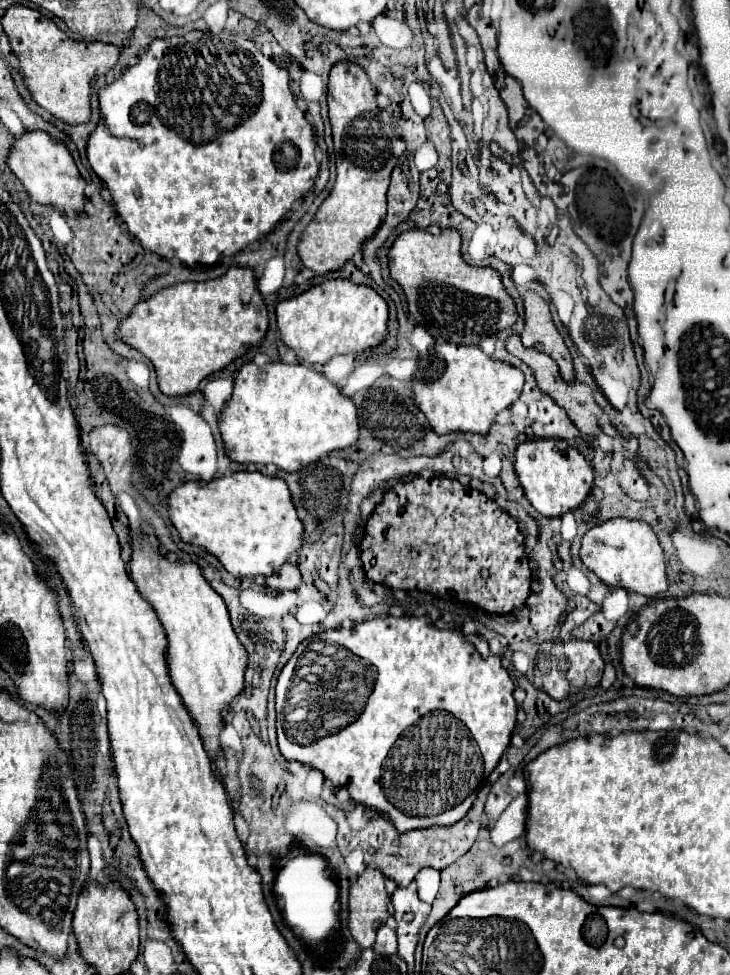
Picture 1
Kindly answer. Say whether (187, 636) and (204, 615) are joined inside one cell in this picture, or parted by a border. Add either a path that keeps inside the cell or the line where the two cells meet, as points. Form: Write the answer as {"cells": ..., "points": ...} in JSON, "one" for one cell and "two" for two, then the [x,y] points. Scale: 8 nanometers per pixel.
{"cells":"one","points":[[200,630]]}

